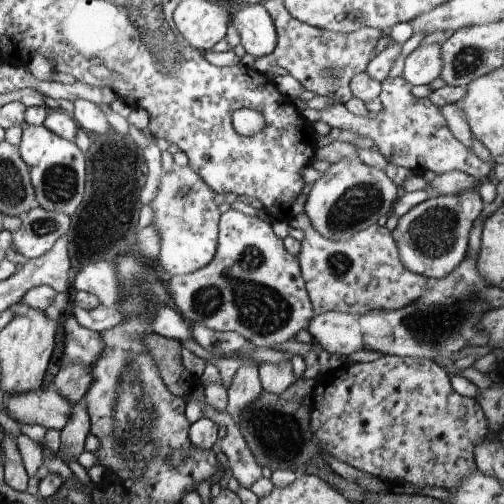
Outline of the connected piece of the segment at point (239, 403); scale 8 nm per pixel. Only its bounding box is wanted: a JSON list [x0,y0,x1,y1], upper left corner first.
[227,365,262,424]

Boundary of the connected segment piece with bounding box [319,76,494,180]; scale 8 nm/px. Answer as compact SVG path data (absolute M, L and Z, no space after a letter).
M386 77L382 82L383 109L366 115L350 112L343 103L337 103L320 111L320 119L332 128L350 130L380 151L390 164L404 166L412 171L423 173L432 170L441 175L459 170L475 176L477 179L489 179L493 162L487 163L466 147L450 131L446 119L428 97L418 98L412 94L412 85L404 77Z

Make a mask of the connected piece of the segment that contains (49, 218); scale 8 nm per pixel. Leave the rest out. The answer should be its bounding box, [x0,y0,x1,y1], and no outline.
[12,206,71,259]

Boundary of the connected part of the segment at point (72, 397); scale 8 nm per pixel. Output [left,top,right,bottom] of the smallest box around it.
[50,364,91,404]

